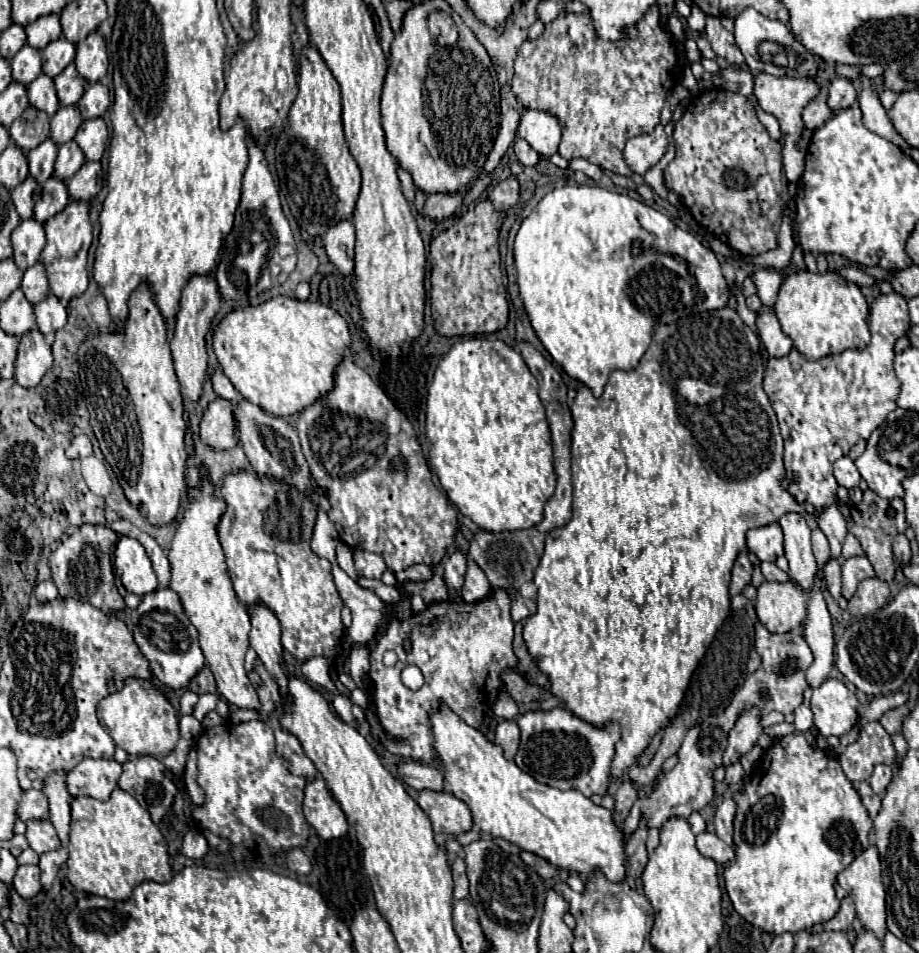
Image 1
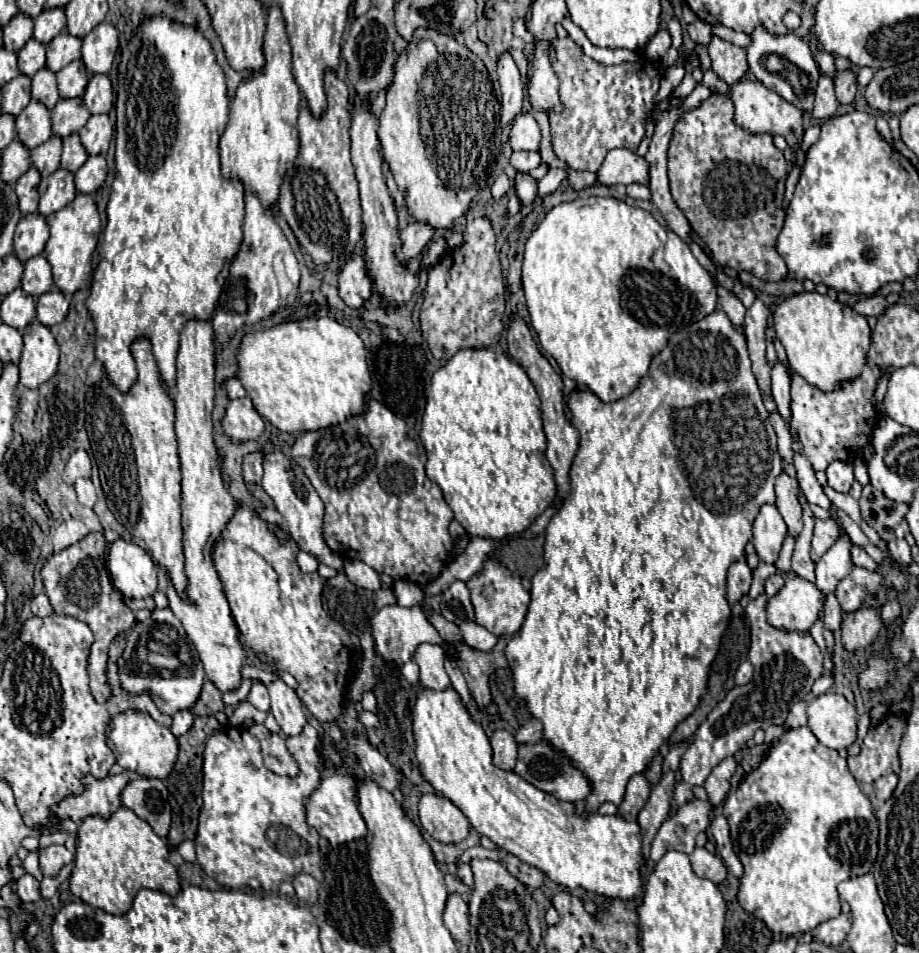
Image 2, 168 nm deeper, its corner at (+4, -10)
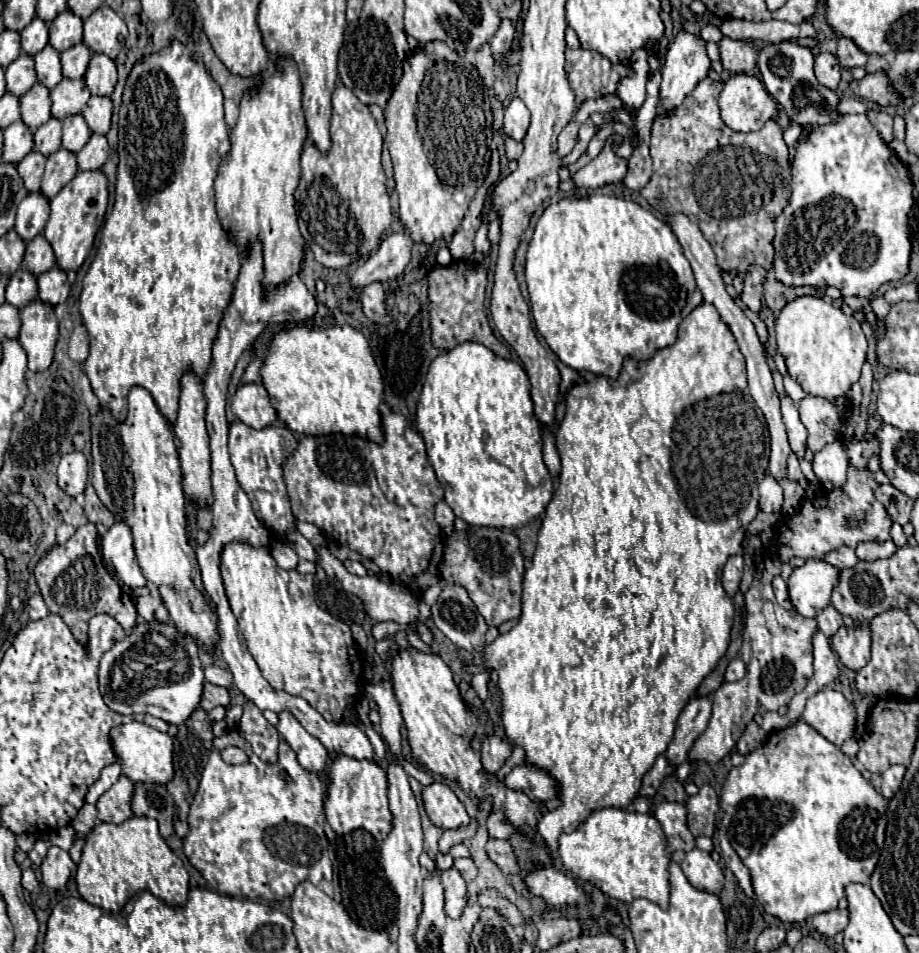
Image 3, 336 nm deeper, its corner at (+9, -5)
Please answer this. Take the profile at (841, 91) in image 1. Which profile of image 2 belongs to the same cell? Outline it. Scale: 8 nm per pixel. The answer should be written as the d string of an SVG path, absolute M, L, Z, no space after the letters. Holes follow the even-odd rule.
M841 71L841 75L835 77L835 95L841 105L849 105L853 101L855 85L857 85L857 77L851 71Z

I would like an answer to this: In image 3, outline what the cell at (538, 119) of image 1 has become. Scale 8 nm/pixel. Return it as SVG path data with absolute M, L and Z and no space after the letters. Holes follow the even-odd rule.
M512 98L510 106L504 110L504 132L516 140L522 140L528 130L530 114L520 98Z

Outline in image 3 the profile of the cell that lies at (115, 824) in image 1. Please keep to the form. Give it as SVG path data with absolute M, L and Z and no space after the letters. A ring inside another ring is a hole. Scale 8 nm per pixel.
M132 816L122 824L98 824L86 838L82 860L76 870L80 896L108 912L120 912L140 890L152 892L164 904L176 908L188 900L188 872L182 860L168 848L152 818Z

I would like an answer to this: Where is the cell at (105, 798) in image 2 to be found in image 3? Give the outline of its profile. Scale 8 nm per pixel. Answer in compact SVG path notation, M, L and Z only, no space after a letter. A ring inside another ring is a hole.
M124 774L120 776L120 780L106 792L100 796L98 800L98 818L102 822L114 822L120 824L128 818L134 816L132 812L132 796L134 796L134 782L128 780Z

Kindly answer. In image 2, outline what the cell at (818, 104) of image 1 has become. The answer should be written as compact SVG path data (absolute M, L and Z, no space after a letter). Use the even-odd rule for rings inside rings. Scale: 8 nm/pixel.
M821 75L819 79L819 87L815 91L815 107L811 111L811 117L817 121L825 121L829 117L833 117L833 113L837 111L839 103L835 99L835 91L833 91L833 79L827 75Z

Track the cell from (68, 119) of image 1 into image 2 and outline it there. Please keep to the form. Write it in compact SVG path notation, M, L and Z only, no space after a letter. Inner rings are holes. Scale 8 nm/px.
M59 99L57 107L51 111L53 135L65 139L77 133L89 119L89 111L85 111L83 99Z

